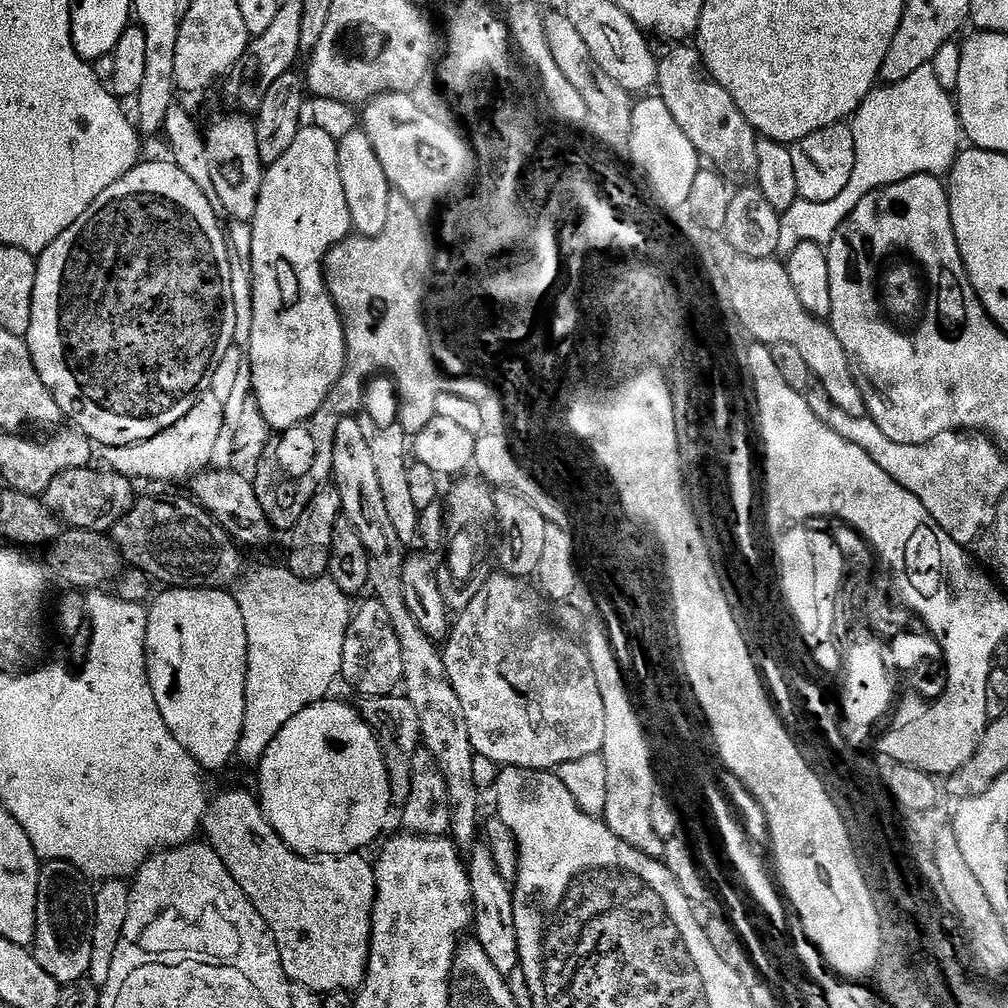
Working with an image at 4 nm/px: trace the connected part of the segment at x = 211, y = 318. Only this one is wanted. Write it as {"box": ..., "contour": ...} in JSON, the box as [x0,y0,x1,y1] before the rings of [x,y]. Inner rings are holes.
{"box":[26,160,238,448],"contour":[[[152,160],[149,164],[141,162],[129,167],[124,176],[110,186],[110,190],[102,190],[102,194],[94,198],[86,214],[82,214],[82,218],[78,218],[70,230],[56,234],[36,261],[30,330],[26,337],[32,361],[54,402],[58,402],[61,417],[65,421],[73,420],[76,423],[73,425],[89,440],[105,448],[130,446],[149,440],[174,426],[174,422],[186,418],[194,402],[211,389],[214,370],[218,370],[218,362],[226,358],[226,350],[233,348],[235,340],[232,339],[238,331],[231,290],[229,242],[222,224],[220,228],[221,217],[193,179],[184,174],[178,165],[165,160]]]}

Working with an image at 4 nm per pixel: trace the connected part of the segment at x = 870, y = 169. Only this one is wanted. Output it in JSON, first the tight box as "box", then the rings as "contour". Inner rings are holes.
{"box":[778,64,962,258],"contour":[[[931,64],[915,70],[908,78],[903,78],[897,84],[877,86],[871,94],[860,104],[860,109],[851,117],[850,127],[854,134],[854,174],[850,174],[850,182],[846,182],[846,190],[838,194],[830,202],[810,202],[809,200],[796,200],[790,210],[780,213],[778,226],[778,253],[786,258],[794,254],[794,250],[803,244],[823,244],[825,246],[834,238],[834,234],[846,222],[848,215],[866,198],[866,194],[877,192],[891,184],[902,182],[906,178],[915,176],[943,177],[951,173],[952,165],[961,151],[962,129],[960,127],[960,114],[956,110],[956,101],[953,93],[942,90],[938,77],[934,75]]]}

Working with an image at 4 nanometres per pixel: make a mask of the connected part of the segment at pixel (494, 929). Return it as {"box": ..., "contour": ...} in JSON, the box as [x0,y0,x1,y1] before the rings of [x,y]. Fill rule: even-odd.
{"box":[466,842,520,978],"contour":[[[483,842],[473,847],[466,863],[472,895],[471,931],[474,933],[474,939],[482,946],[482,950],[486,950],[486,958],[490,958],[494,970],[498,970],[498,974],[507,978],[520,967],[518,934],[514,930],[513,885],[502,876],[498,862],[494,862],[488,845]]]}

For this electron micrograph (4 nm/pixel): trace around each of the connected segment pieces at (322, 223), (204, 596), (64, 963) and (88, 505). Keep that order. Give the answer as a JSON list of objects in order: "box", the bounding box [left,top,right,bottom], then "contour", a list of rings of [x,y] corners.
[{"box":[246,126,353,433],"contour":[[[314,126],[301,127],[300,133],[290,142],[290,150],[278,158],[278,162],[267,165],[264,181],[260,187],[258,210],[250,222],[253,230],[252,252],[252,296],[253,322],[247,329],[248,348],[246,347],[246,364],[252,367],[250,379],[252,381],[251,395],[261,411],[262,418],[268,423],[269,429],[287,433],[290,428],[299,428],[305,420],[310,419],[320,407],[328,401],[328,396],[336,389],[336,384],[342,378],[344,366],[348,363],[348,351],[344,341],[344,327],[340,321],[338,310],[330,298],[328,288],[324,285],[324,255],[335,246],[341,244],[353,231],[350,218],[350,206],[346,206],[346,190],[342,190],[342,174],[338,166],[338,142],[326,134],[326,130],[318,130]]]},{"box":[144,588,248,772],"contour":[[[168,588],[161,592],[164,593],[160,597],[157,595],[148,608],[148,625],[144,643],[150,690],[154,690],[154,702],[158,702],[158,714],[162,714],[162,722],[166,722],[170,734],[178,738],[178,746],[182,746],[182,750],[191,754],[201,769],[208,771],[209,768],[210,771],[216,772],[234,760],[236,747],[242,738],[242,726],[246,718],[246,674],[248,673],[246,622],[242,622],[242,610],[238,610],[238,602],[231,591],[222,588]]]},{"box":[34,860,95,986],"contour":[[[50,860],[41,867],[34,955],[38,966],[61,986],[85,979],[90,970],[90,954],[94,954],[95,901],[93,885],[70,862]]]},{"box":[42,466,134,534],"contour":[[[89,466],[66,470],[62,474],[58,474],[58,478],[54,478],[54,482],[50,482],[48,489],[42,493],[42,499],[49,511],[55,514],[68,528],[81,528],[82,530],[108,534],[111,533],[114,525],[132,509],[134,503],[132,488],[134,488],[133,481],[129,480],[127,476],[103,466]]]}]

